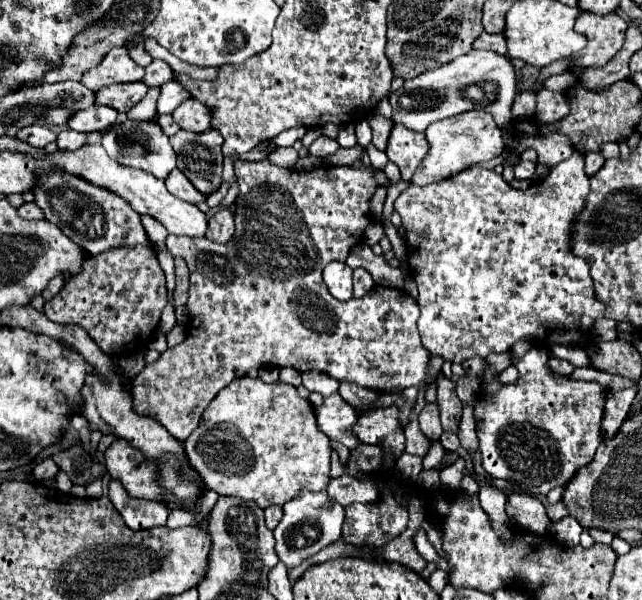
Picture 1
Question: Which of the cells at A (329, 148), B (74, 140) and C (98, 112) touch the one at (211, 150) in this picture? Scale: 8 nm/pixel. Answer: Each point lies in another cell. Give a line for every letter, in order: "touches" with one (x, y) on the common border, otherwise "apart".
A: apart
B: apart
C: apart

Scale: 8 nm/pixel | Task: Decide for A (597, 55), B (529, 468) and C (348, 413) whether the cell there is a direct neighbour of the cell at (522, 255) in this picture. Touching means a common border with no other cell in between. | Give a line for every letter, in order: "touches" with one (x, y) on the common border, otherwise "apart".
A: apart
B: touches (539, 347)
C: apart

